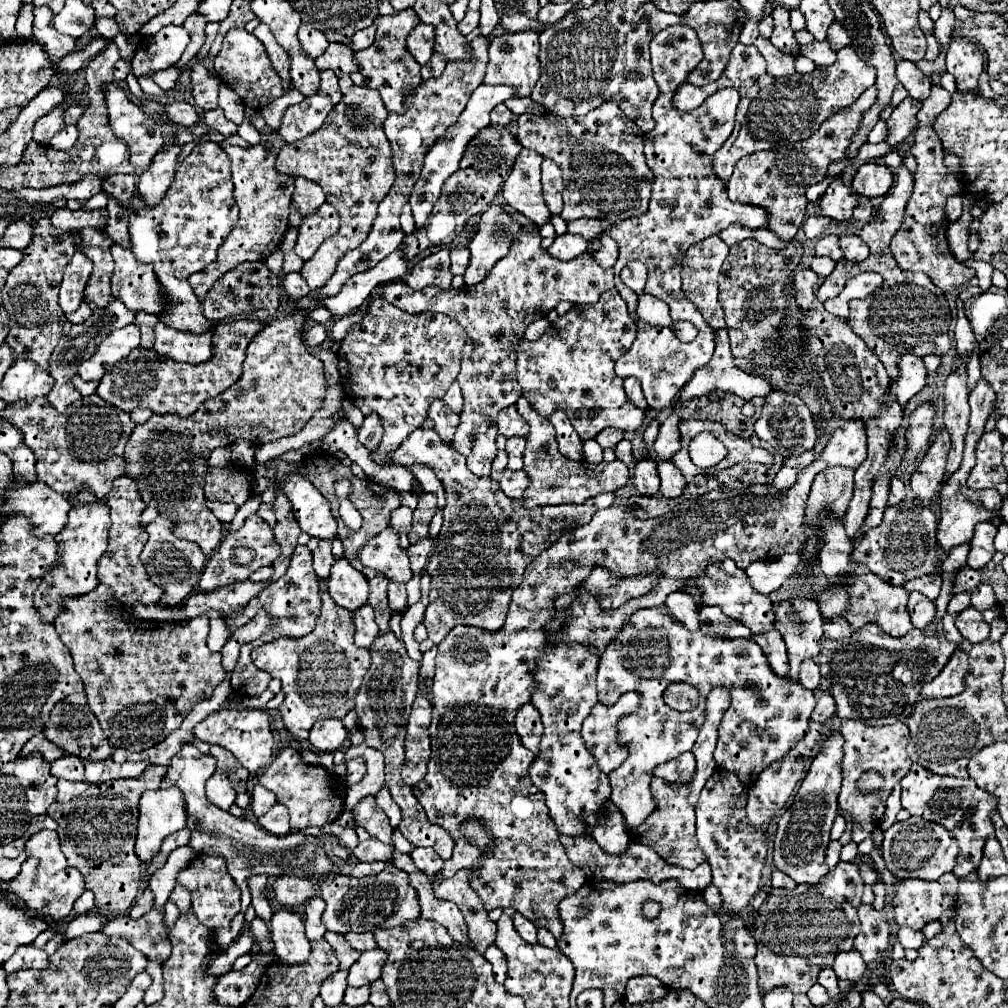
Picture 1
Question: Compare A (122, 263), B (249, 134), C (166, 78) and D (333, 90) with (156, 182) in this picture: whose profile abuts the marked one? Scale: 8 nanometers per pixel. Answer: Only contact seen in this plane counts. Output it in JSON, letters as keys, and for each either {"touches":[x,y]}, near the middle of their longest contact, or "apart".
{"A":"apart","B":"apart","C":"apart","D":"apart"}

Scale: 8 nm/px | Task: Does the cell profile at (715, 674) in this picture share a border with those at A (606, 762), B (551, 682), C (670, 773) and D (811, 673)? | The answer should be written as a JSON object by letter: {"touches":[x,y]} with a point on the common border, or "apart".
{"A":{"touches":[619,719]},"B":{"touches":[596,680]},"C":{"touches":[668,760]},"D":{"touches":[804,686]}}

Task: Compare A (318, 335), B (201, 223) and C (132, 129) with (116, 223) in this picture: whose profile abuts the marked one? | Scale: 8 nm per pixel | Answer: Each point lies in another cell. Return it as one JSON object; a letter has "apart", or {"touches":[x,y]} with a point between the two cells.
{"A":"apart","B":{"touches":[128,226]},"C":"apart"}

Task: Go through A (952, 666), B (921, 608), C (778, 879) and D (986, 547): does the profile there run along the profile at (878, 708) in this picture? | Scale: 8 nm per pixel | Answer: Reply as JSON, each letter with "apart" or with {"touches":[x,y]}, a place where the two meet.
{"A":{"touches":[938,674]},"B":{"touches":[927,623]},"C":"apart","D":{"touches":[968,553]}}

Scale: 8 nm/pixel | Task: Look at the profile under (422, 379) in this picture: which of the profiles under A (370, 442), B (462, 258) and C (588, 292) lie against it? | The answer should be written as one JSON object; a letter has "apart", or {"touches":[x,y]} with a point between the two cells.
{"A":{"touches":[381,426]},"B":"apart","C":{"touches":[438,313]}}

